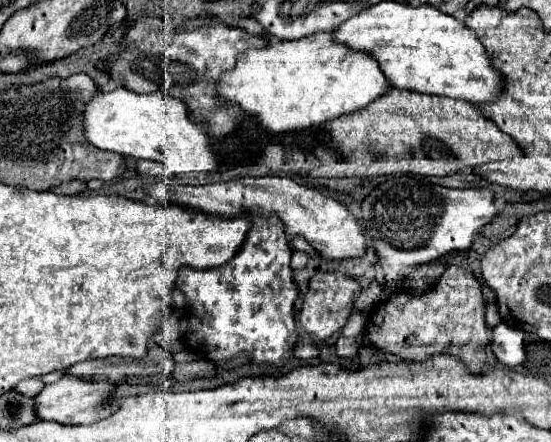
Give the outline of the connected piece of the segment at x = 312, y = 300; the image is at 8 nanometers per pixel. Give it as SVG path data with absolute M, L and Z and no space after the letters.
M330 271L316 273L310 279L310 287L304 295L304 305L302 305L302 311L298 317L302 329L314 341L324 341L324 339L332 337L336 331L340 331L346 325L346 319L354 307L358 293L360 293L360 285L352 277L346 277L342 273L330 273Z

